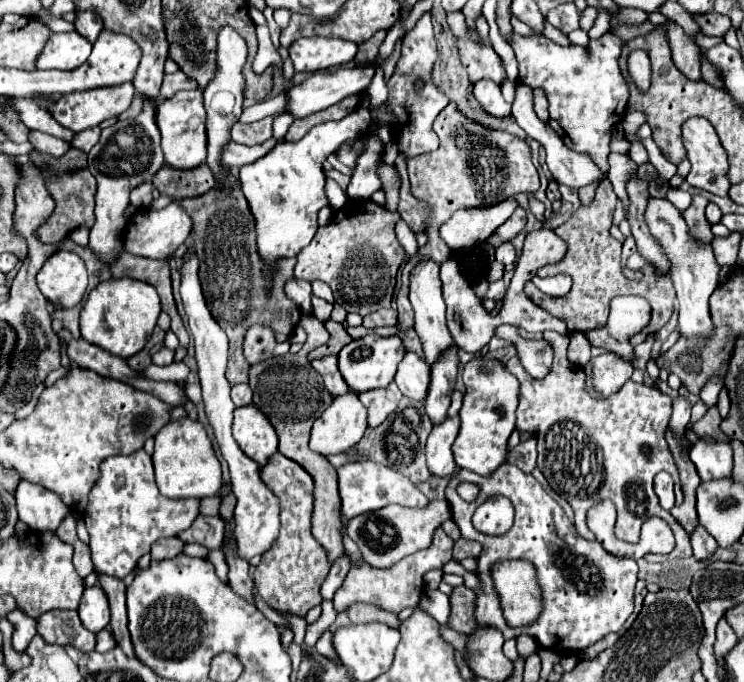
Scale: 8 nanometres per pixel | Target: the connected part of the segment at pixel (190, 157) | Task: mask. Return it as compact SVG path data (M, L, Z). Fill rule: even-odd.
M199 89L175 93L157 105L157 125L161 131L161 149L165 163L173 169L195 169L205 161L205 109Z

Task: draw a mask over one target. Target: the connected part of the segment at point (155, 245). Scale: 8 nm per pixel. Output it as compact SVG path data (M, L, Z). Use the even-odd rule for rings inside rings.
M175 201L171 205L167 205L165 209L145 211L140 219L138 212L135 213L131 224L130 221L126 226L124 236L124 249L133 255L141 257L149 257L149 259L165 259L169 257L181 243L185 243L185 239L191 233L191 217L183 211L183 207L179 207Z

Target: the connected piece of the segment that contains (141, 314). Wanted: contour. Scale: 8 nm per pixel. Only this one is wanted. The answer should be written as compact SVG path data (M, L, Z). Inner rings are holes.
M111 279L99 283L81 309L81 337L111 355L129 359L149 341L161 313L159 295L153 285L137 279Z

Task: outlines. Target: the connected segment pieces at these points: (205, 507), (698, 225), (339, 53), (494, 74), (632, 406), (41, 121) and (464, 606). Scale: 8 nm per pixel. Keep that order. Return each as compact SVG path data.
M217 495L201 499L201 513L203 515L219 515L219 509L221 509L221 499L217 499Z
M695 195L691 207L685 211L685 219L687 219L687 225L689 225L691 233L695 237L699 237L699 241L705 241L705 243L709 243L711 237L713 237L711 225L705 219L705 207L707 207L707 203L709 201L703 195Z
M310 37L295 41L288 52L296 72L311 73L353 61L357 45L341 39Z
M459 41L459 55L471 83L477 83L481 79L491 79L497 85L503 85L505 69L491 45L475 41Z
M545 331L543 339L553 347L553 365L543 379L533 379L519 365L519 357L511 357L505 367L519 379L519 407L517 429L535 431L537 439L537 467L545 475L549 487L557 491L575 511L575 529L581 537L589 539L585 523L587 511L603 499L611 499L617 507L615 535L621 541L637 543L639 529L647 517L661 517L669 523L675 535L675 549L663 559L691 557L689 535L683 525L665 509L653 491L653 477L659 471L671 473L677 485L677 503L683 503L677 465L669 443L665 439L667 423L671 417L671 399L655 387L627 381L615 395L607 399L593 399L583 383L585 373L581 367L567 359L567 335Z
M15 99L15 107L21 113L21 121L29 127L29 129L37 129L43 131L47 135L53 135L57 139L63 141L71 141L73 139L73 131L65 129L63 125L59 125L53 115L45 109L39 109L31 99Z
M457 587L451 599L451 621L449 627L459 633L473 633L479 623L475 619L475 593L467 587Z

